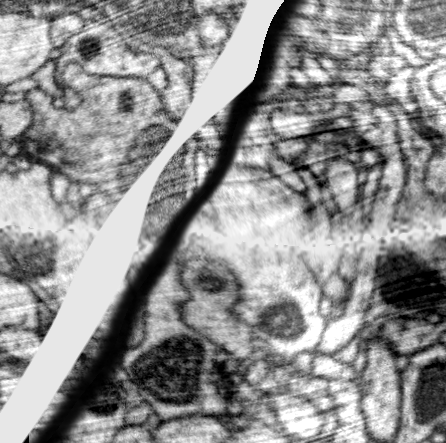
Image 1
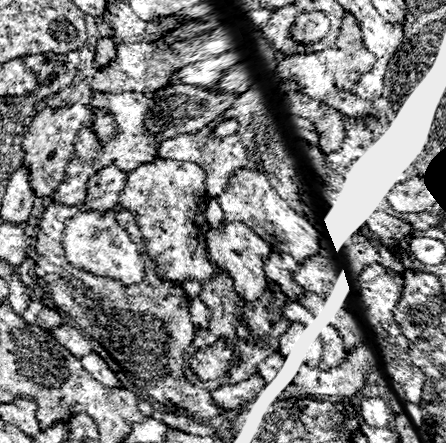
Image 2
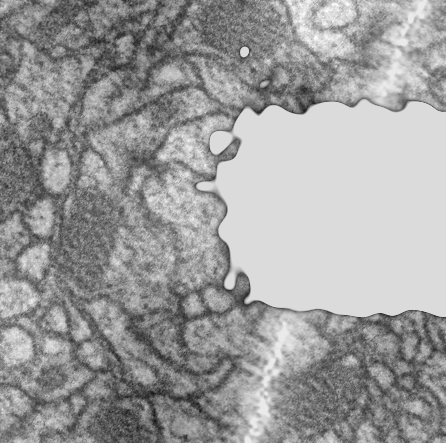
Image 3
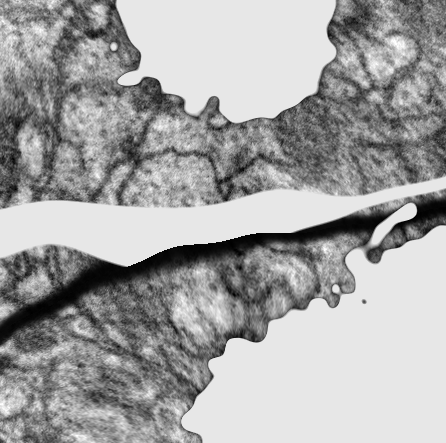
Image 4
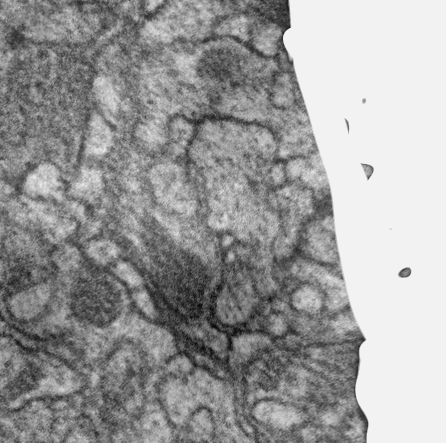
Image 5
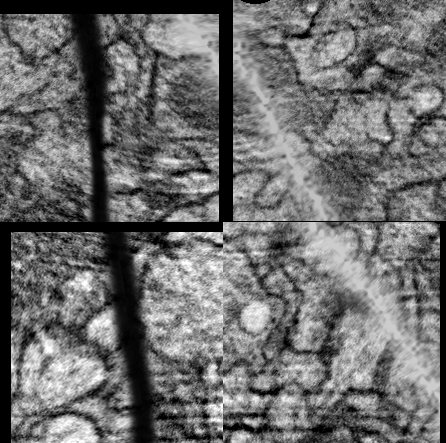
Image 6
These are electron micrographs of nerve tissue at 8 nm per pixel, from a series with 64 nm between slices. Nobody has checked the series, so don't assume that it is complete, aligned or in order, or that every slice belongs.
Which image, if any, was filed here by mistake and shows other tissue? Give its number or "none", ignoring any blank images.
1

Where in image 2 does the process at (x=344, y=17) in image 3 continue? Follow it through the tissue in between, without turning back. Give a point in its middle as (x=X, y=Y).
(x=309, y=29)

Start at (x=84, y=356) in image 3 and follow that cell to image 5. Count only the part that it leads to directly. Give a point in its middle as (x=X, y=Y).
(x=142, y=300)

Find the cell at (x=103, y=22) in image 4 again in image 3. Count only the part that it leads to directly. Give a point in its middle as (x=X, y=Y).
(x=126, y=46)

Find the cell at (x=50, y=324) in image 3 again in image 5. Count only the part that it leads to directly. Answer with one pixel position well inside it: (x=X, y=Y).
(x=104, y=250)

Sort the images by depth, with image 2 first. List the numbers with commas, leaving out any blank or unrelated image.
2, 5, 4, 6, 3

